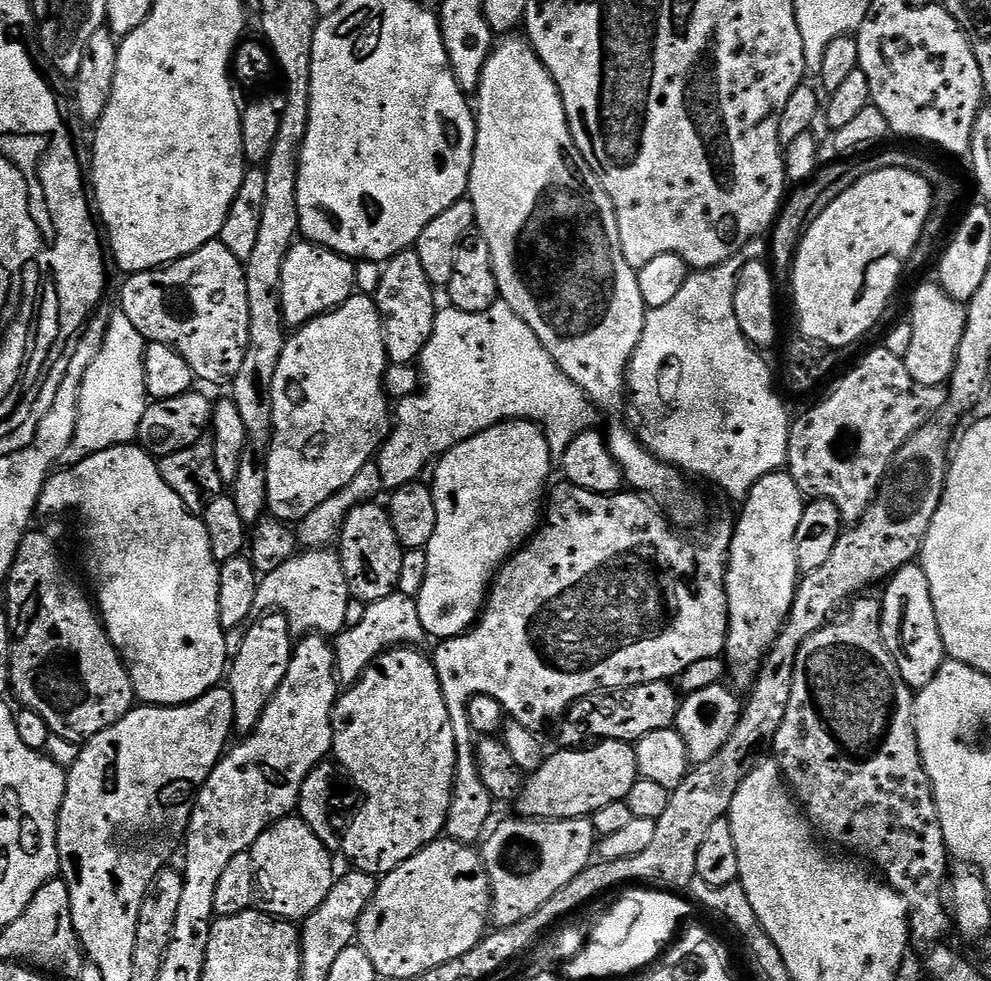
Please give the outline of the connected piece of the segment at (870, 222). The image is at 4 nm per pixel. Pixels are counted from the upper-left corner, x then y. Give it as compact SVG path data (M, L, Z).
M877 168L875 170L865 171L864 175L860 177L858 180L853 180L851 184L845 187L845 190L842 194L838 194L838 198L834 198L834 202L830 202L830 206L826 206L825 208L819 209L818 215L816 217L816 221L814 222L814 226L810 226L810 230L804 235L804 240L800 243L800 248L796 251L796 261L792 263L792 270L790 273L790 281L792 280L792 304L796 307L796 320L800 323L800 332L799 335L803 337L805 340L810 340L814 344L821 345L825 348L830 348L833 350L841 350L840 348L848 348L851 344L856 344L860 339L863 338L864 335L867 334L868 331L871 330L872 327L875 326L876 323L879 322L880 319L884 316L884 311L888 308L888 299L891 298L892 295L896 292L896 283L899 280L902 280L902 277L905 275L906 269L908 268L908 260L912 256L912 251L916 249L916 244L920 240L920 235L924 232L924 227L926 226L926 222L928 221L928 215L931 214L932 209L934 207L934 189L931 184L929 184L928 180L925 176L921 176L918 172L913 172L910 168Z

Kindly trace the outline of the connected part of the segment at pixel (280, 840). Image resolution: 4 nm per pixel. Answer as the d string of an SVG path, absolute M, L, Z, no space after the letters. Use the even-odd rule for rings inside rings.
M289 814L269 826L251 846L258 904L277 920L302 922L326 902L334 883L333 853L306 826L306 822Z

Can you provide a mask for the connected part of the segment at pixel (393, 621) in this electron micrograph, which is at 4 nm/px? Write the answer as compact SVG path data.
M395 592L384 599L371 601L364 614L364 620L358 627L352 630L345 629L335 639L337 679L343 685L351 686L382 653L395 647L417 647L424 640L427 641L427 638L413 597Z

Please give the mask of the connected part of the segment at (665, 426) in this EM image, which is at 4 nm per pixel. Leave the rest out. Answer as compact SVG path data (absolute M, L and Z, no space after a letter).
M756 236L750 242L746 242L746 246L742 246L742 250L738 250L738 254L734 254L726 262L722 262L713 268L701 268L693 271L689 275L688 281L682 286L682 290L678 290L678 294L671 302L666 302L666 306L653 308L645 315L642 338L634 350L632 361L628 364L626 373L626 392L630 397L630 404L632 400L632 408L636 411L637 418L640 419L641 429L639 428L638 432L640 443L660 463L671 464L673 468L684 474L693 472L696 476L705 476L706 479L713 480L730 499L737 500L737 502L748 497L753 486L762 478L766 478L766 474L779 472L788 463L790 415L788 416L787 410L784 409L779 394L772 389L772 372L768 369L767 362L760 357L763 355L753 347L752 343L743 336L743 332L739 328L739 319L734 314L734 292L739 272L744 264L752 260L763 261L769 255L769 252L769 241L764 236Z

